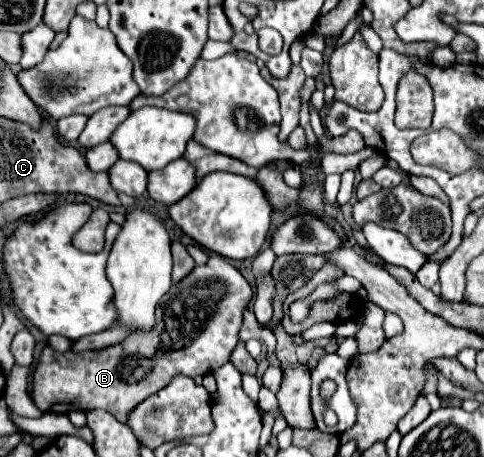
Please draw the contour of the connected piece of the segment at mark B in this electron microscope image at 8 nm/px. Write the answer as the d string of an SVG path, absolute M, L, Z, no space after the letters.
M210 252L204 266L196 266L186 278L172 284L158 302L152 330L134 332L124 342L104 350L62 354L46 346L34 372L32 400L42 412L58 414L102 408L126 424L128 414L148 396L170 384L172 376L206 376L226 364L238 344L242 316L250 300L252 288L246 278L222 256Z

